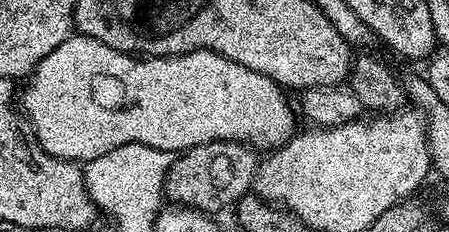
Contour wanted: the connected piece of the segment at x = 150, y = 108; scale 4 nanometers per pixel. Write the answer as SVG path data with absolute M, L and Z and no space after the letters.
M73 35L67 37L62 43L58 43L58 47L54 47L54 51L50 51L50 55L46 55L46 59L42 59L42 63L36 65L27 78L26 84L28 86L24 89L22 113L26 121L26 116L28 116L28 121L32 124L33 131L36 132L35 144L39 145L51 157L57 157L63 161L87 163L98 159L98 155L106 155L106 151L117 149L123 145L145 145L146 147L154 147L158 151L175 154L177 151L192 149L196 145L211 141L243 141L244 144L251 145L257 151L271 151L285 145L298 129L296 126L298 117L294 112L293 102L291 105L284 98L286 93L281 86L277 85L271 77L262 75L258 71L250 71L250 67L246 67L242 63L234 63L230 59L218 55L213 49L195 49L173 57L141 57L131 53L123 53L114 47L106 47L106 43L98 43L98 39Z

